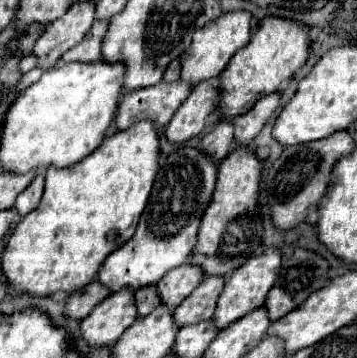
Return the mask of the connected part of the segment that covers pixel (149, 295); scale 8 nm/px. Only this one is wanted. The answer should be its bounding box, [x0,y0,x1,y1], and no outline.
[136,285,160,317]

